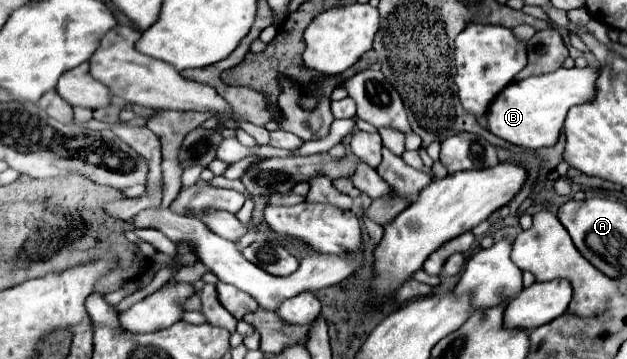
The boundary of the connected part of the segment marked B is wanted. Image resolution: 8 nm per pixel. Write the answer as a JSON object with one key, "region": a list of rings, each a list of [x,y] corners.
{"region":[[[572,67],[558,69],[548,75],[528,77],[524,81],[516,81],[508,85],[490,105],[486,119],[488,129],[518,147],[550,147],[558,141],[564,117],[572,105],[588,103],[588,99],[596,99],[596,81],[600,77],[600,69],[594,67]]]}

